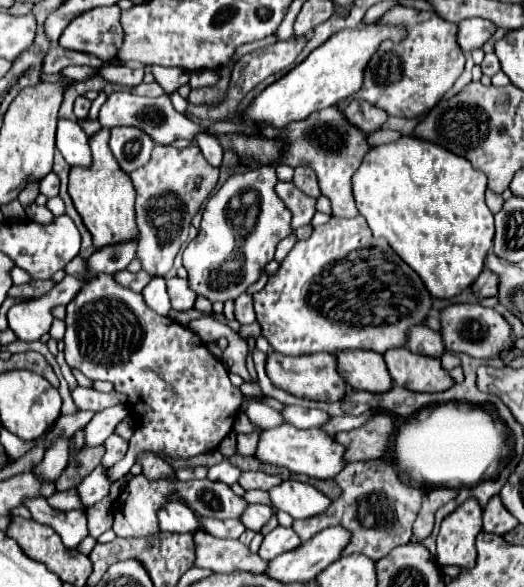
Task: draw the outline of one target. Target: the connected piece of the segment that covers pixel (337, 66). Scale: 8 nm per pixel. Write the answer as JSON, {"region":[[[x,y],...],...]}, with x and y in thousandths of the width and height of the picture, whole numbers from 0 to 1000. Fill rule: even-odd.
{"region":[[[727,37],[697,41],[693,48],[647,51],[616,78],[601,82],[571,112],[548,123],[540,133],[510,147],[483,177],[468,187],[468,201],[483,211],[513,208],[517,215],[548,215],[555,208],[586,201],[594,191],[616,187],[624,181],[647,177],[651,170],[670,167],[693,147],[693,119],[727,72],[765,72],[773,65],[773,44],[746,44]]]}

